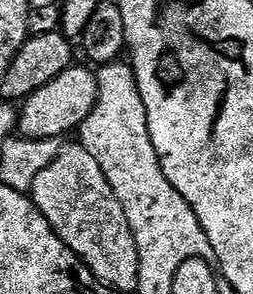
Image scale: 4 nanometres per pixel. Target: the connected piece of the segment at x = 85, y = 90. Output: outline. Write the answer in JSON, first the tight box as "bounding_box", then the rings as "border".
{"bounding_box":[17,64,97,140],"border":[[[73,64],[65,72],[61,72],[61,76],[49,80],[45,88],[37,88],[37,92],[22,99],[21,109],[17,114],[17,130],[22,137],[33,140],[62,139],[63,134],[69,133],[70,130],[71,133],[78,131],[97,98],[94,73],[86,65],[83,66]]]}

